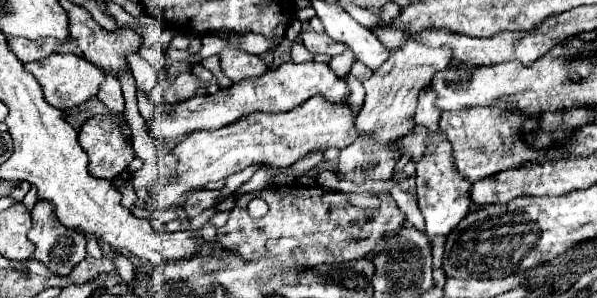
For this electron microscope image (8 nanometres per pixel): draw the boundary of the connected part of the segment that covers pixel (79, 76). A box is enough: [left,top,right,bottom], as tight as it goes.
[24,53,106,109]

